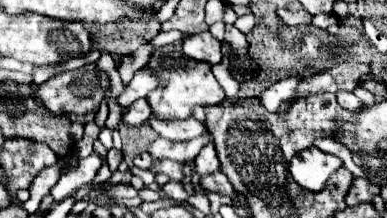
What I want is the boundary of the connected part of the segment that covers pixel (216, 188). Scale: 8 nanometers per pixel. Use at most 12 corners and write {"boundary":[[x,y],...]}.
{"boundary":[[220,170],[202,176],[200,184],[228,198],[236,196]]}

